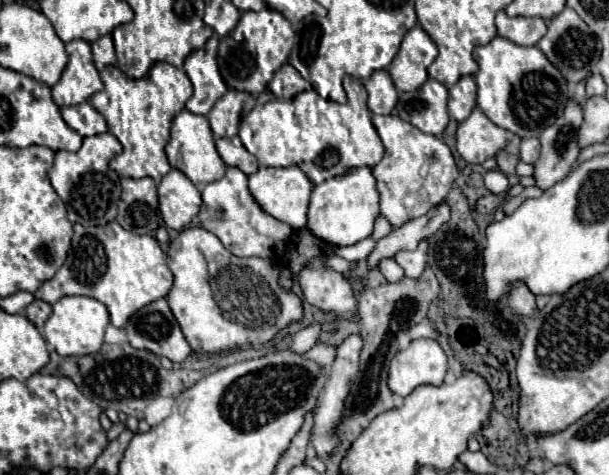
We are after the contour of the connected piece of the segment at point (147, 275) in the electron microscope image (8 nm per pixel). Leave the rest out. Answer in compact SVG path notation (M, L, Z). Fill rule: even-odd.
M117 221L103 227L83 227L77 223L63 267L53 279L39 287L35 299L53 305L63 295L87 295L107 307L115 327L123 327L139 307L165 297L171 285L173 273L167 267L167 255L154 237L125 230Z

